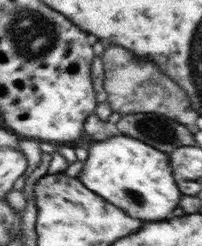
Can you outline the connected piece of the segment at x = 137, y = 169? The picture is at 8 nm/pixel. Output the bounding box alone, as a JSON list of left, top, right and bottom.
[79,136,182,220]

